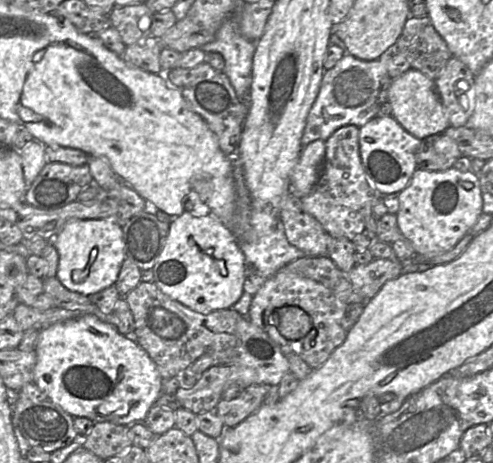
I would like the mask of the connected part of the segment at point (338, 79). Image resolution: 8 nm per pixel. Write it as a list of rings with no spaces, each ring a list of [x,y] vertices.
[[[397,42],[389,47],[380,57],[371,61],[358,59],[349,53],[349,51],[345,51],[345,55],[332,69],[324,69],[320,89],[308,113],[306,126],[301,138],[303,147],[315,140],[326,141],[340,127],[346,125],[363,126],[378,116],[381,105],[388,102],[388,89],[393,80],[388,74],[388,64],[390,59],[398,53]]]

